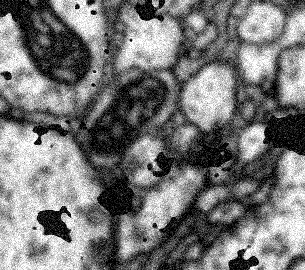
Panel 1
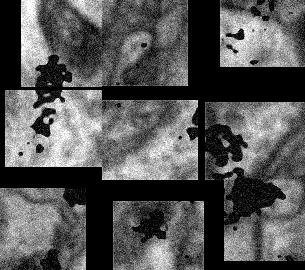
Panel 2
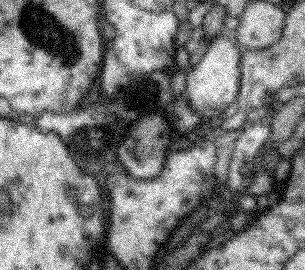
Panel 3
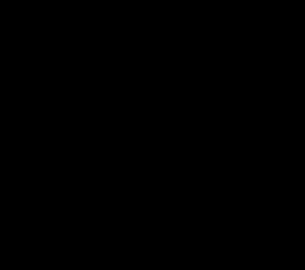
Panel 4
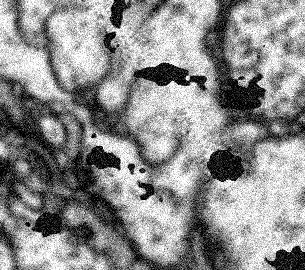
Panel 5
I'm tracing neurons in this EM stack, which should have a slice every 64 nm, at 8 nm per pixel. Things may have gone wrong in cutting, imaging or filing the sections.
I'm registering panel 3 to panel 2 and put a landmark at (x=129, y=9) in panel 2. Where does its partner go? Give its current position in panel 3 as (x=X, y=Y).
(x=246, y=104)

